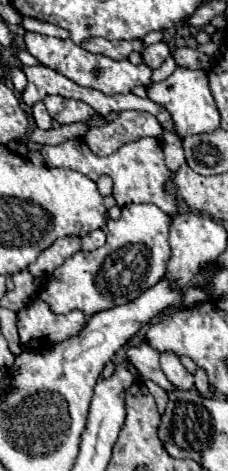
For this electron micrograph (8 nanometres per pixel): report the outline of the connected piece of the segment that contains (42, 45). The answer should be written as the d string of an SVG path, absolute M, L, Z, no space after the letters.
M26 32L24 36L26 42L26 50L46 68L52 68L54 72L60 72L62 76L70 78L72 82L84 86L84 88L92 88L98 92L104 92L106 96L116 96L116 94L130 94L132 88L136 86L144 86L148 88L152 84L152 68L148 68L146 64L132 64L128 58L124 60L112 60L104 54L92 54L86 52L82 46L74 44L70 38L60 40L60 38L52 38L52 36L42 36L42 34L34 34L34 32Z

